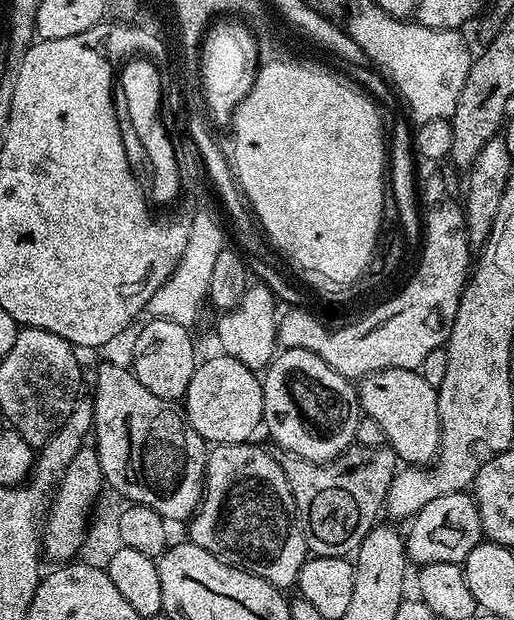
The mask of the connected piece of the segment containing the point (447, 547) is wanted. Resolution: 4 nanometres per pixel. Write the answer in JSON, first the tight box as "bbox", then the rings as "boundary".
{"bbox":[405,492,484,566],"boundary":[[[470,492],[441,495],[441,499],[433,499],[433,503],[425,503],[421,511],[410,518],[411,530],[405,533],[407,556],[416,566],[429,563],[453,563],[458,565],[466,561],[469,551],[484,540],[481,515],[478,503]]]}

